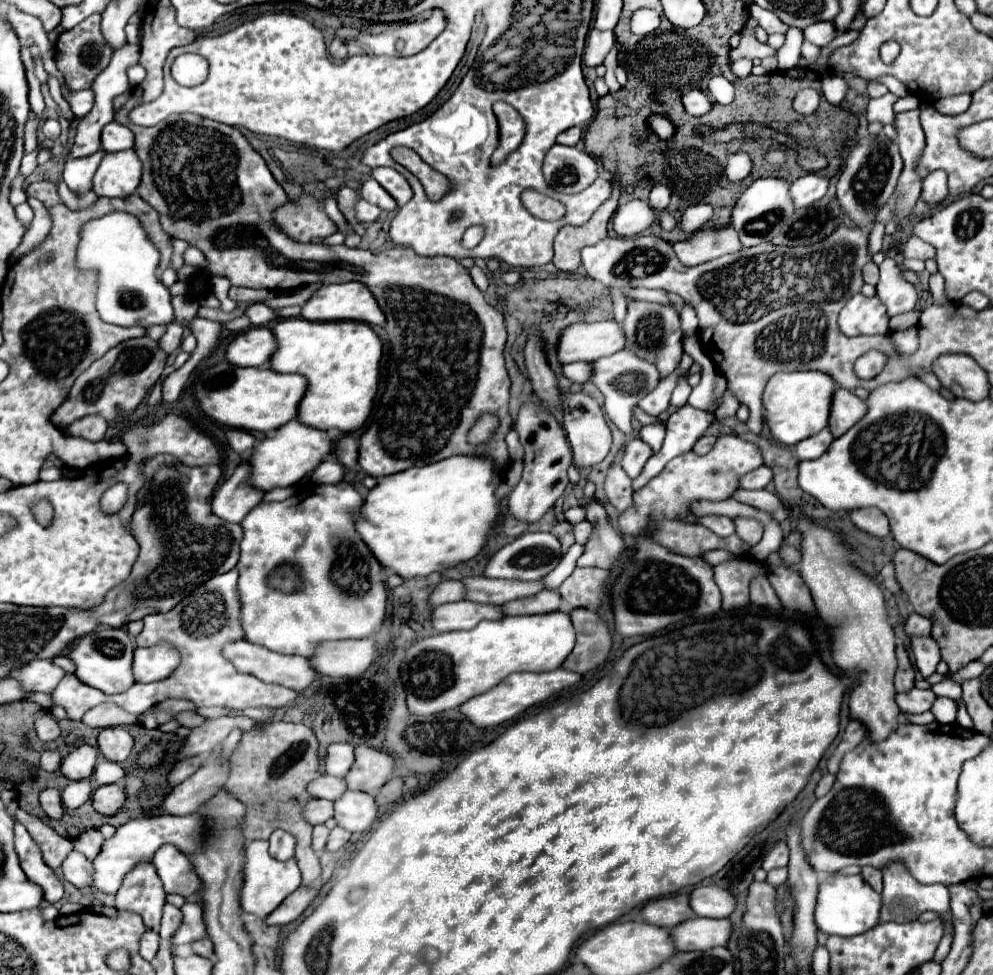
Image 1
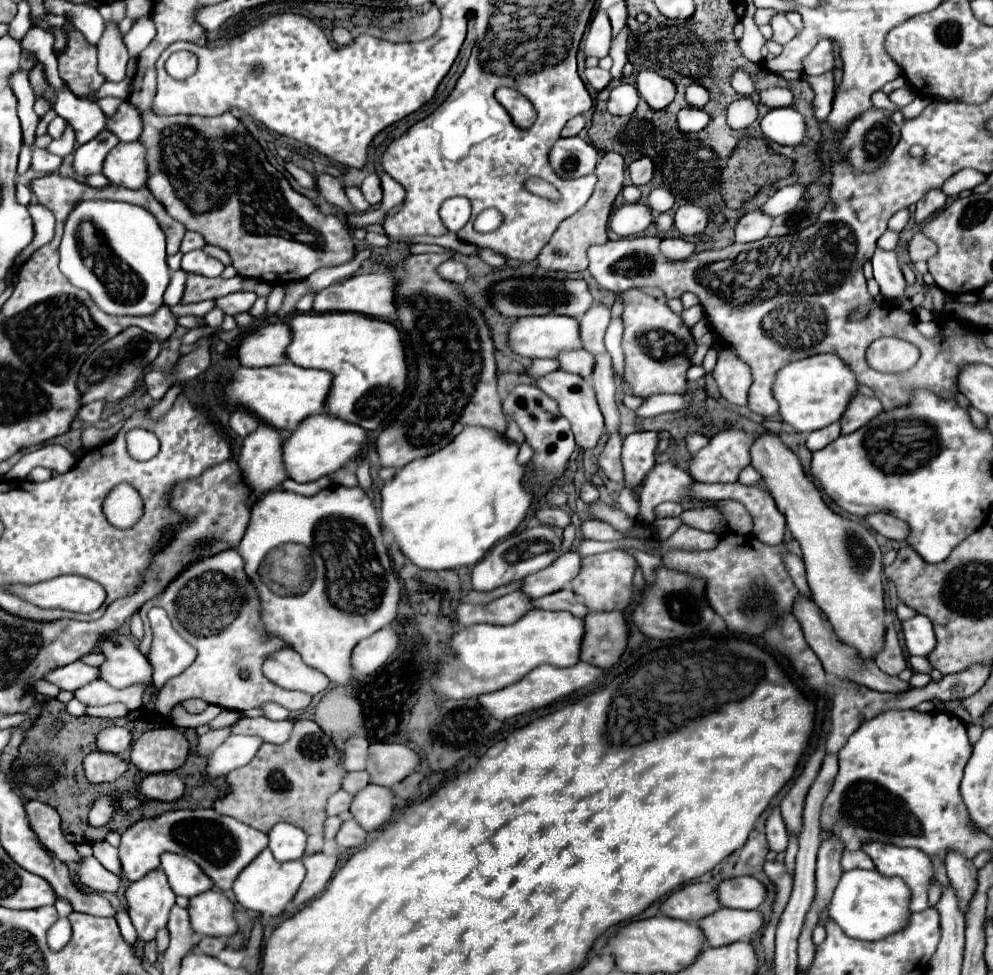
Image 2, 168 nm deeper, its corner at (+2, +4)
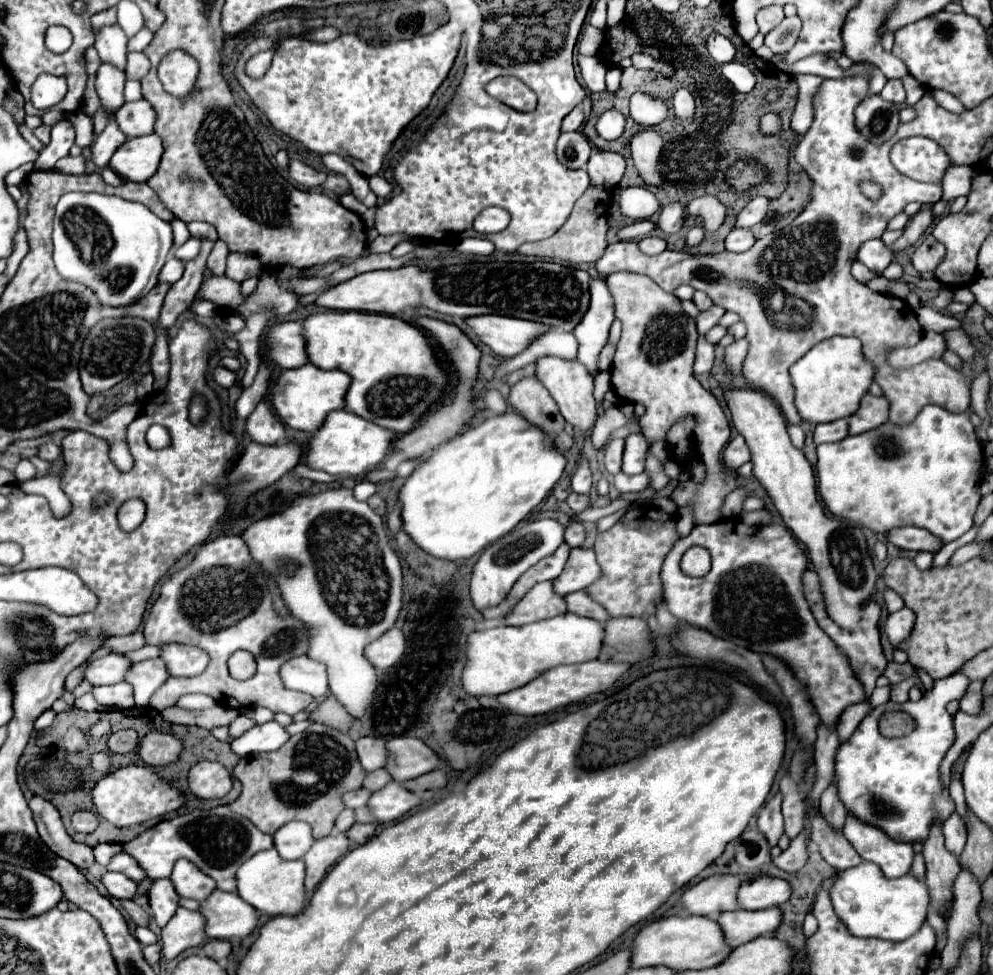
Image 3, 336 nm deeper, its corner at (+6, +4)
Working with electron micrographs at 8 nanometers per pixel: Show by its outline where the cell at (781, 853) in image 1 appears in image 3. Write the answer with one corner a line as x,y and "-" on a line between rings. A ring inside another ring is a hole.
776,794
772,800
768,800
762,806
762,810
758,814
758,828
766,836
770,846
776,846
780,836
784,834
784,822
782,822
782,814
780,814
780,804
782,804
782,796

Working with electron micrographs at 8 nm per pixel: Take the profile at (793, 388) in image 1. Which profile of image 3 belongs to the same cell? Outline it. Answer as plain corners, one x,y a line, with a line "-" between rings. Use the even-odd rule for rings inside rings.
830,338
816,344
792,368
790,378
794,386
794,404
802,420
812,424
834,422
852,416
860,406
860,398
872,384
874,368
866,362
856,338

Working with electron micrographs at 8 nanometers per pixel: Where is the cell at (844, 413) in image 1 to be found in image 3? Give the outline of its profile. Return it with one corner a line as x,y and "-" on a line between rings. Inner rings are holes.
866,394
860,408
848,418
848,434
862,434
866,430
878,428
888,420
888,402
884,396

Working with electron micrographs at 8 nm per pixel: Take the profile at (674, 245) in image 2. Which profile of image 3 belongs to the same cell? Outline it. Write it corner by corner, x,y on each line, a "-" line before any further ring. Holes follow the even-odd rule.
648,236
648,238
640,240
638,244
640,244
642,252
644,252
644,254
650,254
650,256
662,254
662,252
666,250
666,240
662,240
662,238
658,238
658,236

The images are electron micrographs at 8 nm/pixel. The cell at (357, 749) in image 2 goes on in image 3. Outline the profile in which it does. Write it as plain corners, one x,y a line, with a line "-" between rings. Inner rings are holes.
364,736
364,738
356,740
356,754
358,754
358,760
360,760
360,764
366,772
378,770
386,762
384,744
386,744
386,740
370,738
370,736

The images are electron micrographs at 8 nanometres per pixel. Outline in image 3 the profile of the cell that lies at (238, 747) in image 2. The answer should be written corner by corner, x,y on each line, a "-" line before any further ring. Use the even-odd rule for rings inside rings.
272,720
266,724
256,724
246,734
242,734
234,742
230,742
230,750
236,756
246,756
246,754
254,754
254,752
274,752
288,738
290,738
290,734
278,722

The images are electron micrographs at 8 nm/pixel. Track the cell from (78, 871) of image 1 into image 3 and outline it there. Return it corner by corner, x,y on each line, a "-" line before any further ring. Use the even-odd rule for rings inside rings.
108,872
108,874
102,876
100,882
108,890
108,896
114,896
114,898
120,898
120,900
132,898
134,890
136,890
136,882
122,876
120,872

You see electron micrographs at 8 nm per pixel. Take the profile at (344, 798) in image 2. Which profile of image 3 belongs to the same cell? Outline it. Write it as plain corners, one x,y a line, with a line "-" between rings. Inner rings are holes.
360,788
360,790
346,792
342,796
342,802
344,802
346,808
362,808
368,802
368,798
370,798
370,792
366,792
364,788

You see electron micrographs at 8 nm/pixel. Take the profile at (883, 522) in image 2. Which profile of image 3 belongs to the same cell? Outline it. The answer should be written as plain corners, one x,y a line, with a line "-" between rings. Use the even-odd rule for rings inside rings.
900,526
900,528
892,528
886,534
886,540
892,542
898,548
904,550
928,550
928,552
936,552
942,548
942,544
938,542
936,536
932,536
928,530
924,528
916,528
916,526

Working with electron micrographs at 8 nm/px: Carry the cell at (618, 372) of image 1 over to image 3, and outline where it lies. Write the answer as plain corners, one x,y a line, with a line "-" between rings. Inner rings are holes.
550,330
550,332
546,332
546,336
540,336
538,340
534,340
534,346
530,346
526,352
506,360
500,366
500,370
496,372
496,376
506,376
506,374
510,374
526,364
532,364
544,356
556,356
562,360
576,360
576,352
578,352
578,342
572,334
560,332
560,330

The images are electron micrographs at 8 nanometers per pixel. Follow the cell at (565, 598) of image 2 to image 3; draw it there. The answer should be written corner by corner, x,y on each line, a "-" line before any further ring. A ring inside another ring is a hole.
580,590
580,592
572,592
572,594
566,594
564,596
566,604
568,604
568,612
572,614
578,614
578,616
586,616
586,618
592,618
596,622
606,622
610,616
606,614
606,610
602,606
598,606
598,602
590,600
590,596

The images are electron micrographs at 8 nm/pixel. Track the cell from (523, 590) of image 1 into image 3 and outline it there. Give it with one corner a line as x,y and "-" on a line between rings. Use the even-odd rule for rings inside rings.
580,546
580,548
572,548
566,568
552,582
552,586
554,586
554,592
564,596
576,590
584,590
594,580
598,580
598,576
600,576
600,568
594,556
594,548

